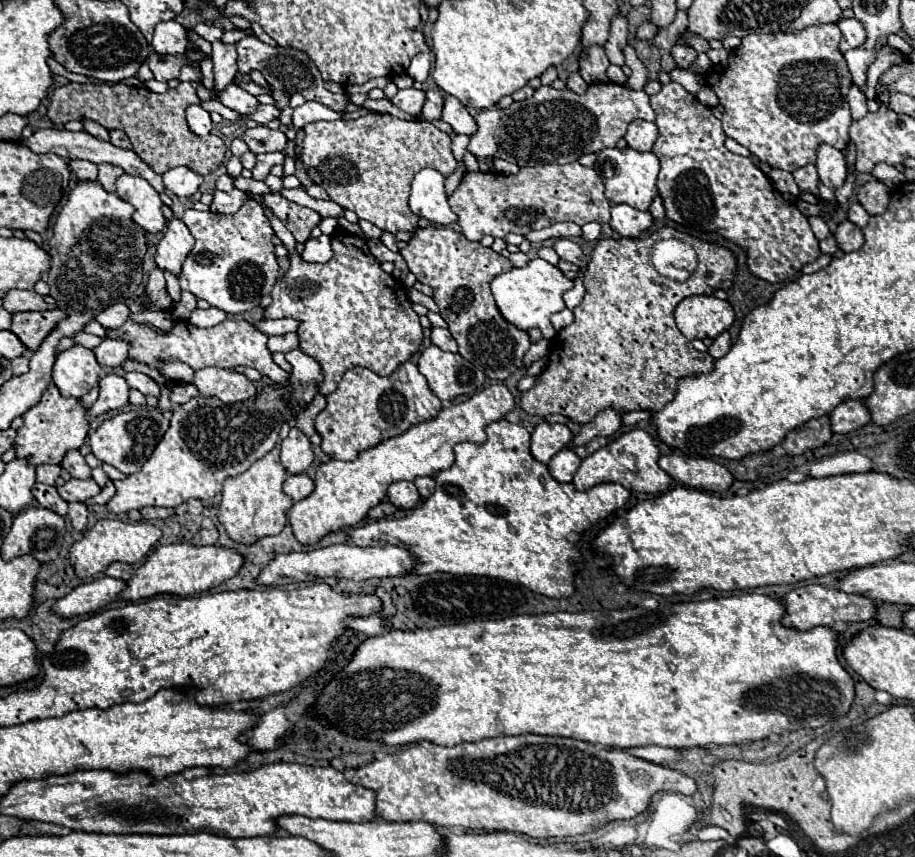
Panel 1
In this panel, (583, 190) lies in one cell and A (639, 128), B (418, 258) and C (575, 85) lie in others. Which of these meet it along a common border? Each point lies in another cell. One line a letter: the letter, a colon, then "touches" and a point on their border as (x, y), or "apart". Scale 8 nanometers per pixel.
A: apart
B: touches (468, 238)
C: apart

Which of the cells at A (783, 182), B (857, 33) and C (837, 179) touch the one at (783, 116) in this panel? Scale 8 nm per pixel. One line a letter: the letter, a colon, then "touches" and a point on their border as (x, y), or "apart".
A: touches (782, 168)
B: touches (841, 38)
C: touches (830, 146)

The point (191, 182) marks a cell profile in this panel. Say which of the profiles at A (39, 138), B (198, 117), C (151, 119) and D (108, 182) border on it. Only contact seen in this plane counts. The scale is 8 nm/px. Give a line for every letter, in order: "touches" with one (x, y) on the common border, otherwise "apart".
A: touches (162, 182)
B: apart
C: touches (185, 167)
D: apart

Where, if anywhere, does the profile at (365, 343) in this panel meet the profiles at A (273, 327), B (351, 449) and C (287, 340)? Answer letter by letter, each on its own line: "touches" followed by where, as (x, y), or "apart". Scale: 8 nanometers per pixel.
A: touches (284, 317)
B: touches (370, 370)
C: touches (297, 340)

